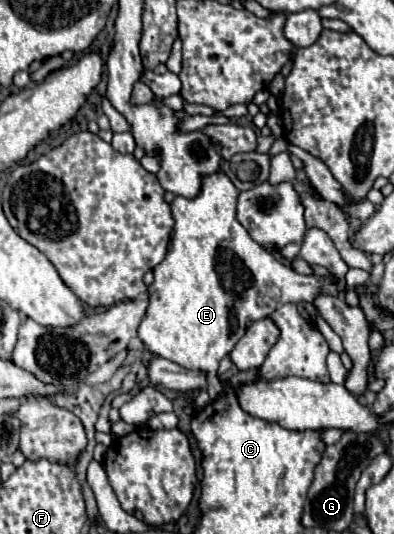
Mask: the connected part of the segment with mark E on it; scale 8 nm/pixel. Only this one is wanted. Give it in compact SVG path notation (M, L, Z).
M222 172L204 180L200 196L190 200L184 196L174 198L172 216L176 224L172 240L166 258L154 268L154 284L148 288L150 306L146 318L138 328L138 338L152 354L172 360L184 368L204 370L210 378L208 392L212 396L220 392L220 386L216 382L220 360L228 356L230 350L234 350L242 334L246 334L250 322L266 318L278 306L284 306L288 302L312 302L318 292L336 294L336 284L330 282L330 278L300 276L292 268L280 264L266 248L256 244L246 232L246 228L236 220L236 198L236 186Z

